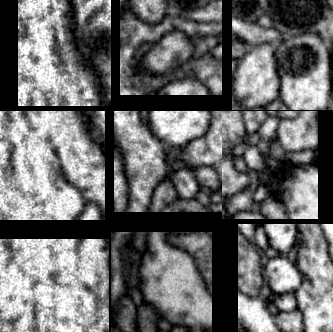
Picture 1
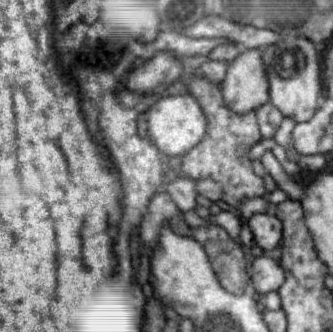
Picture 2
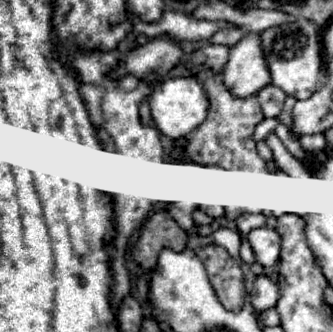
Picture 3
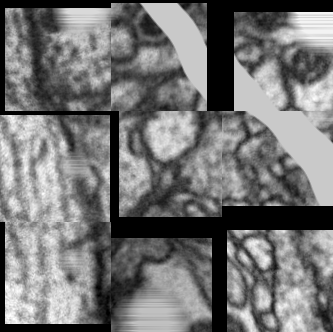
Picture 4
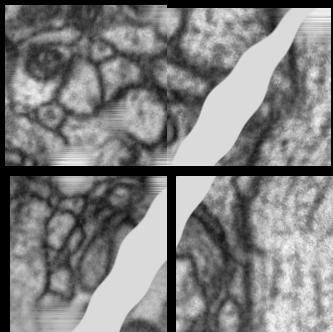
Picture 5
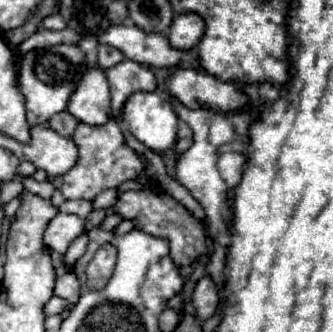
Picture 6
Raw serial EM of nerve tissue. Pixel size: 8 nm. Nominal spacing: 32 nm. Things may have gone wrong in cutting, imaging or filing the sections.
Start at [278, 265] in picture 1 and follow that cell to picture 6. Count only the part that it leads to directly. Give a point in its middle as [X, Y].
[66, 287]

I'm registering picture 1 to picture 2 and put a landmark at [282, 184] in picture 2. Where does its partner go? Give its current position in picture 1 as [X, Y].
[267, 181]

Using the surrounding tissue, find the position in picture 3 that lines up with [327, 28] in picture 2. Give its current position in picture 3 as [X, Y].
[329, 8]

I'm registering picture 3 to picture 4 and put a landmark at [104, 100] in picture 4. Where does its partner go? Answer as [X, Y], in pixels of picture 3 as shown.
[116, 58]

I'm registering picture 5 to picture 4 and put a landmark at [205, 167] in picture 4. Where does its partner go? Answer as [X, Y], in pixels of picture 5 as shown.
[106, 148]

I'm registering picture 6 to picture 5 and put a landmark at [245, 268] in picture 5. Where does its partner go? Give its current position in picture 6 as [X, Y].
[224, 249]

